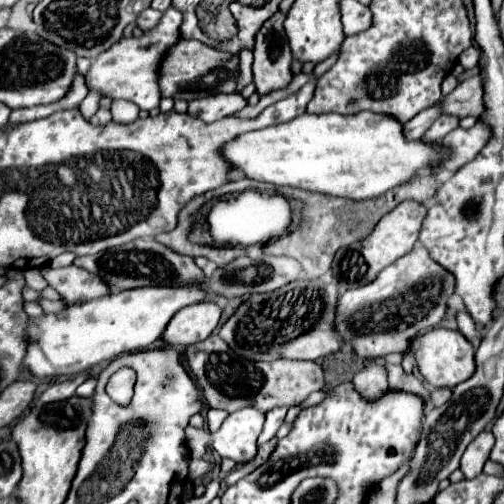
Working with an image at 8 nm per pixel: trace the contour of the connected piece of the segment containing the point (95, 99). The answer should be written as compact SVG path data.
M89 91L89 95L81 101L81 105L79 105L79 111L81 111L81 115L85 117L85 119L89 119L97 109L99 109L99 101L101 99L105 99L105 95L99 95L97 91Z

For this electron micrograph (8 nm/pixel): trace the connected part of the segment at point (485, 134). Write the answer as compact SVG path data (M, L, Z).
M477 121L471 129L457 127L441 141L443 145L447 145L451 149L451 157L447 157L447 161L443 161L443 165L439 165L439 169L431 169L431 173L435 175L443 169L457 171L467 161L471 161L487 145L489 139L491 139L491 127L483 121Z

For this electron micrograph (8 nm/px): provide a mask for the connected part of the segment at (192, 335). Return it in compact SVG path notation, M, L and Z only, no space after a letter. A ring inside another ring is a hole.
M203 301L203 305L191 305L169 321L163 343L167 343L173 349L185 351L193 343L205 341L213 329L217 327L221 317L221 307L213 301Z

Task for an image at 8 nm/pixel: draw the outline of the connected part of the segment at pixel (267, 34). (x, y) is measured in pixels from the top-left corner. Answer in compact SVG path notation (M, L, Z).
M277 11L273 17L269 17L263 23L263 27L255 35L253 81L257 85L259 95L267 95L275 89L283 89L293 79L289 71L293 59L291 59L291 49L283 21L285 21L285 13Z

